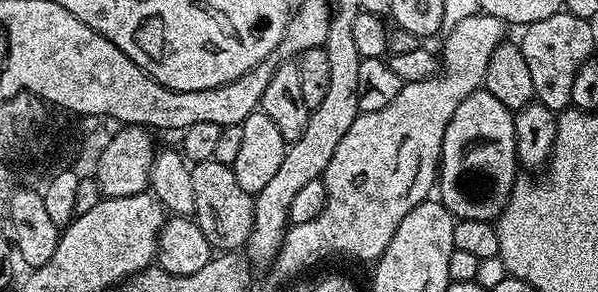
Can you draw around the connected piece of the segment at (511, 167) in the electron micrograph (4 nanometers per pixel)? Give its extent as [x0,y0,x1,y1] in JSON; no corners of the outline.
[436,87,519,222]

